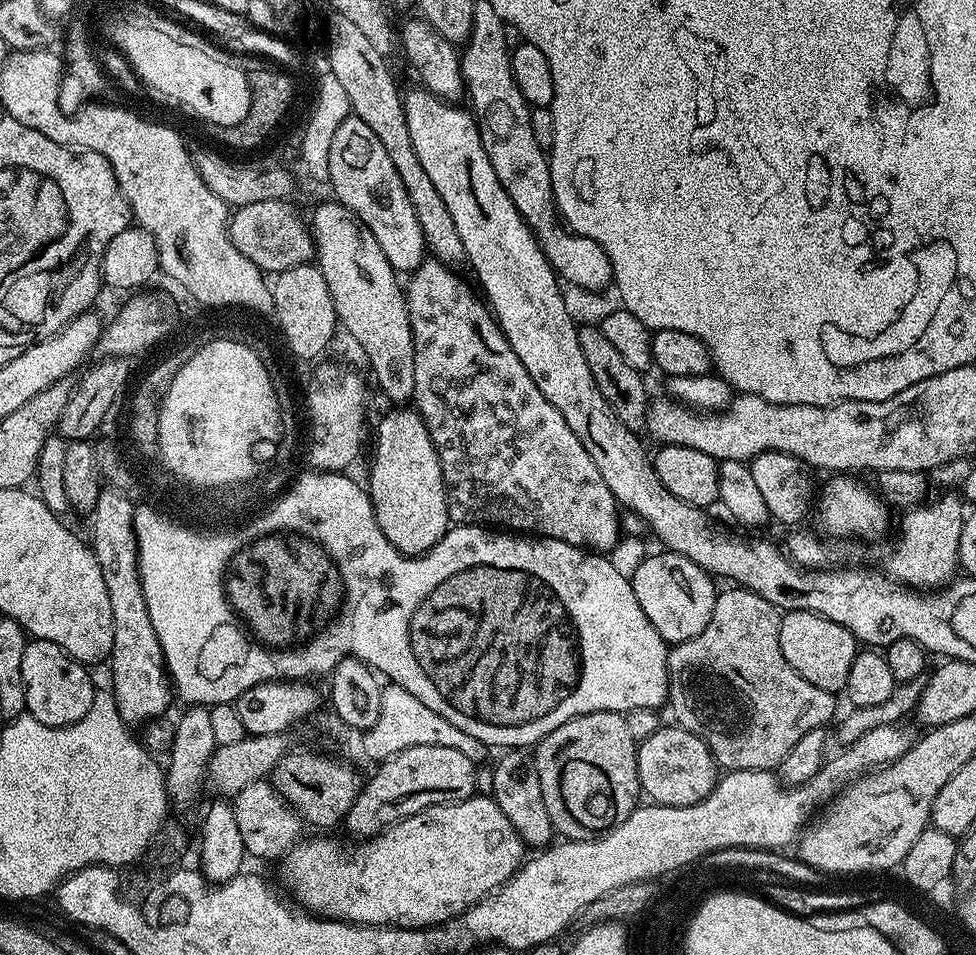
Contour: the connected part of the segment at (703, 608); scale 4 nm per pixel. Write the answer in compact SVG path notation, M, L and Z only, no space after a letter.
M660 550L657 556L645 556L642 566L634 570L630 579L634 598L638 598L638 606L642 606L654 630L669 645L681 644L706 630L706 622L710 622L718 588L712 585L715 584L713 577L703 572L694 562L690 562L690 558L680 556L677 552Z

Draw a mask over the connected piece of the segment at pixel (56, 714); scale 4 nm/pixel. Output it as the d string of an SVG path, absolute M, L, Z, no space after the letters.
M29 639L22 654L22 682L26 690L27 715L38 718L38 722L51 728L65 728L78 722L88 713L92 699L97 694L97 689L92 688L88 672L85 665L70 653L63 652L54 642Z

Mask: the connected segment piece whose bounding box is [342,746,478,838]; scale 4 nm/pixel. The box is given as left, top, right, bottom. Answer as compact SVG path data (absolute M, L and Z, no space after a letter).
M410 746L398 755L391 756L383 761L380 768L372 777L367 777L366 783L361 787L354 806L344 816L343 827L348 827L348 832L356 838L371 838L379 836L391 824L397 824L408 816L418 814L435 804L453 804L459 800L470 798L476 792L475 776L477 765L462 750L454 750L450 746Z

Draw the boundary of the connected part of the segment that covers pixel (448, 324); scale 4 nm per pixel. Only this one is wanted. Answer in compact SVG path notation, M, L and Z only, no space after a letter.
M425 258L416 271L411 273L409 284L406 284L406 299L408 302L408 317L410 330L414 338L414 401L415 411L419 412L424 424L428 427L430 438L436 447L436 453L442 466L444 490L448 493L448 519L453 525L474 524L477 526L495 526L500 530L511 530L516 534L535 534L540 538L561 540L576 548L591 550L597 554L611 553L615 544L622 539L622 512L616 503L614 494L610 494L610 486L598 474L598 466L594 466L594 458L586 454L586 446L578 442L578 434L566 426L566 418L546 402L542 390L534 386L534 378L526 374L526 366L514 354L510 342L504 336L500 325L492 314L492 309L474 291L473 285L459 276L459 271L453 270L443 261L435 258Z

